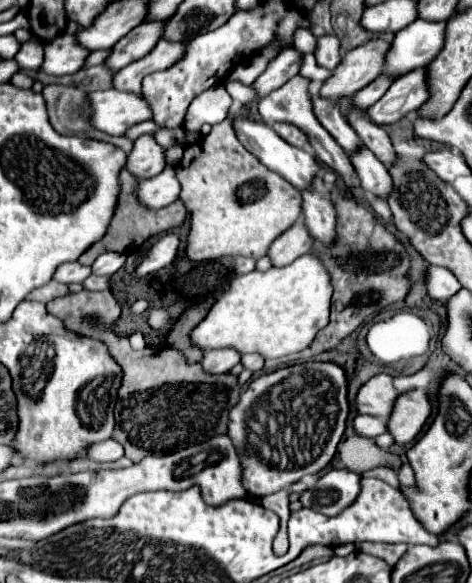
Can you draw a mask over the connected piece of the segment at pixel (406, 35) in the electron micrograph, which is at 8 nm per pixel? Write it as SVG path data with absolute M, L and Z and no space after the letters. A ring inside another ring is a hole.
M418 19L394 35L386 55L384 75L406 75L410 69L428 65L444 47L446 21Z

